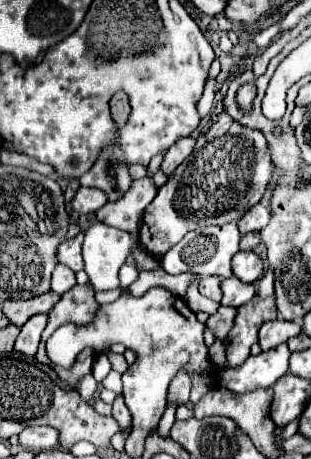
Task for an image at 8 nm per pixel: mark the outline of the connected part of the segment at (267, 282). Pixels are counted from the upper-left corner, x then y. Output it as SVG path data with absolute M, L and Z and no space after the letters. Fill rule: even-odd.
M272 267L264 273L264 277L258 281L258 293L262 295L262 297L268 297L270 293L274 293L274 271L272 271Z

